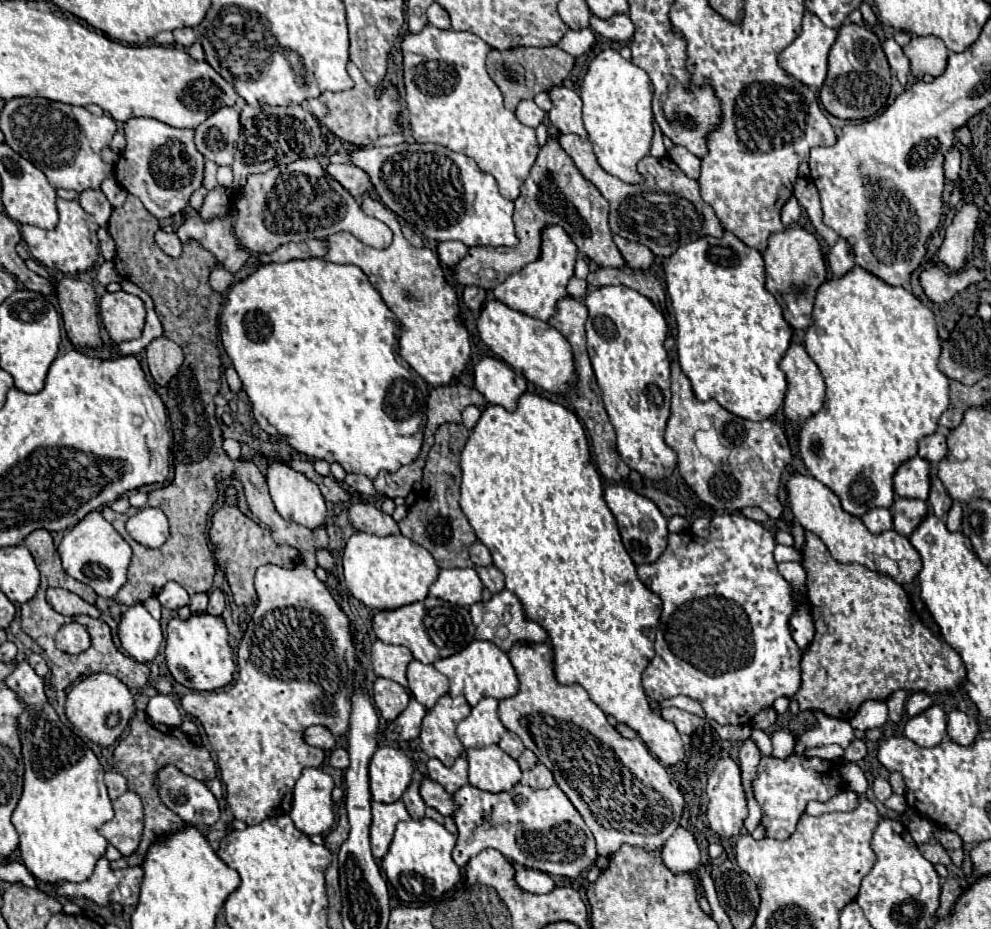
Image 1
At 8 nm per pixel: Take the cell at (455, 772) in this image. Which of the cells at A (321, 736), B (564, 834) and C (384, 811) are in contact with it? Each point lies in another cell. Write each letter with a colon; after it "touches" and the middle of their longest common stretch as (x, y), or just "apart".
A: apart
B: touches (459, 789)
C: apart

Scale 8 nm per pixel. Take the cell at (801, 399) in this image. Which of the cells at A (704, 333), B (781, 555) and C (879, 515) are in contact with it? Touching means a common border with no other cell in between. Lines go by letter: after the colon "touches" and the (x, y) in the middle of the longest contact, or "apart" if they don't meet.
A: touches (784, 374)
B: apart
C: apart

